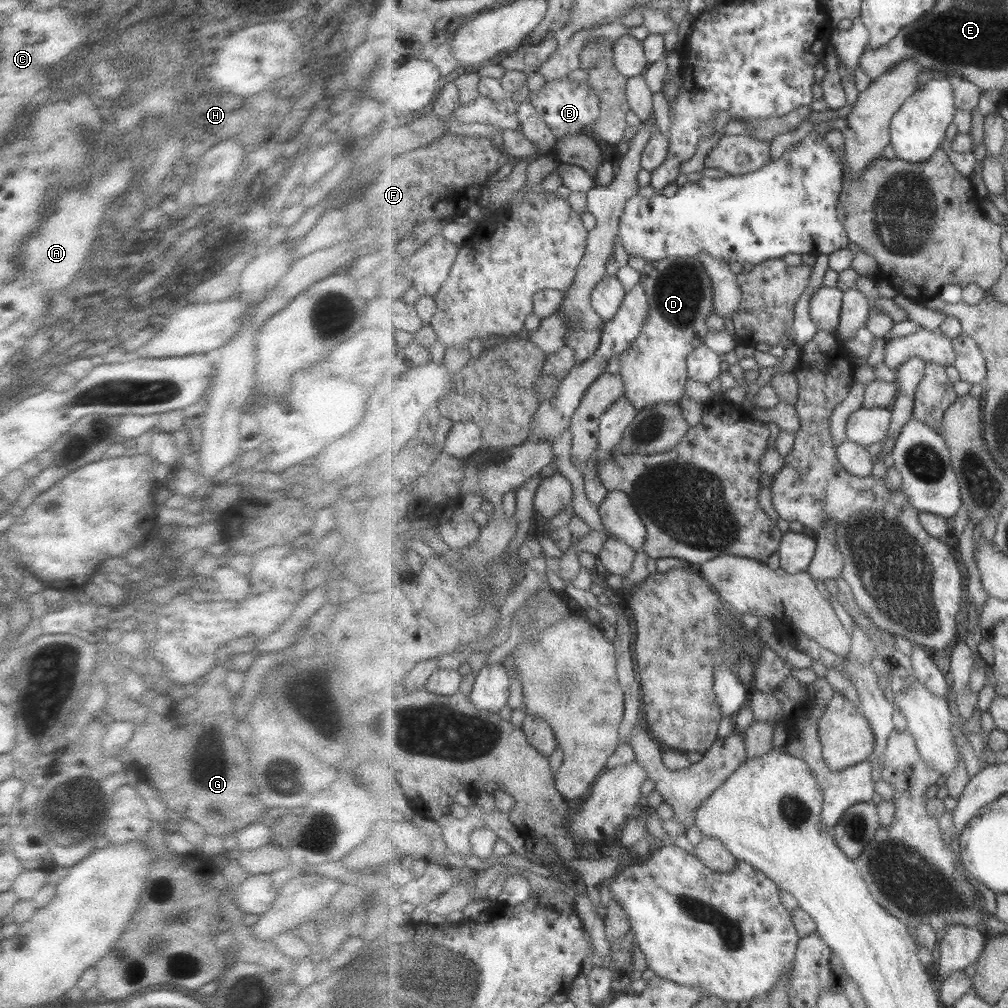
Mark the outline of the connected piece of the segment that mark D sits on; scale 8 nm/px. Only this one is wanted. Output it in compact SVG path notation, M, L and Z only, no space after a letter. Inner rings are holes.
M629 256L628 266L639 272L650 310L637 340L618 356L621 361L619 375L626 384L625 397L639 411L659 404L679 404L690 382L688 356L711 332L707 320L716 313L713 281L698 256L661 261Z

